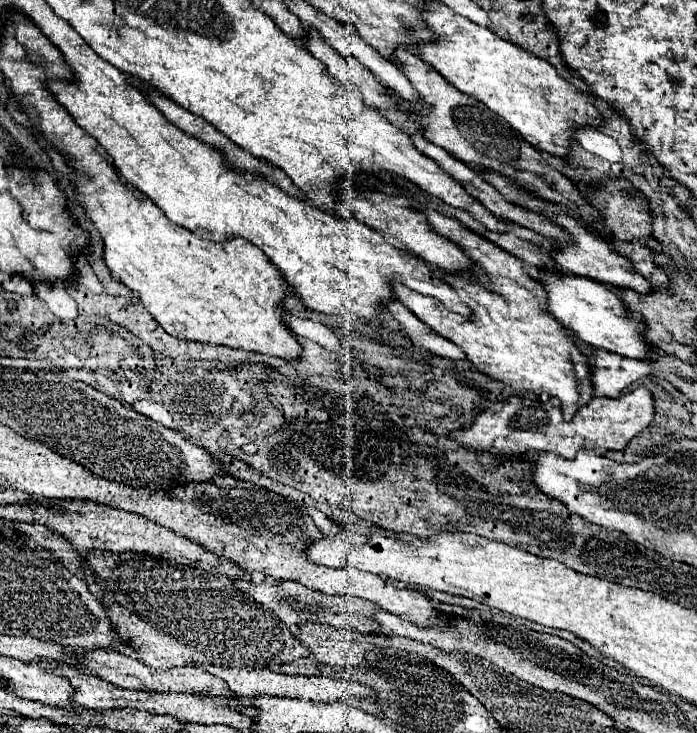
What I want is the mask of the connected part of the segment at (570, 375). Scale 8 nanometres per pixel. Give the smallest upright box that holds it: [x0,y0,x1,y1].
[394,207,594,419]

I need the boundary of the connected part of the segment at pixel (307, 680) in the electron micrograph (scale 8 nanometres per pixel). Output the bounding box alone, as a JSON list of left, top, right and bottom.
[204,665,332,703]

